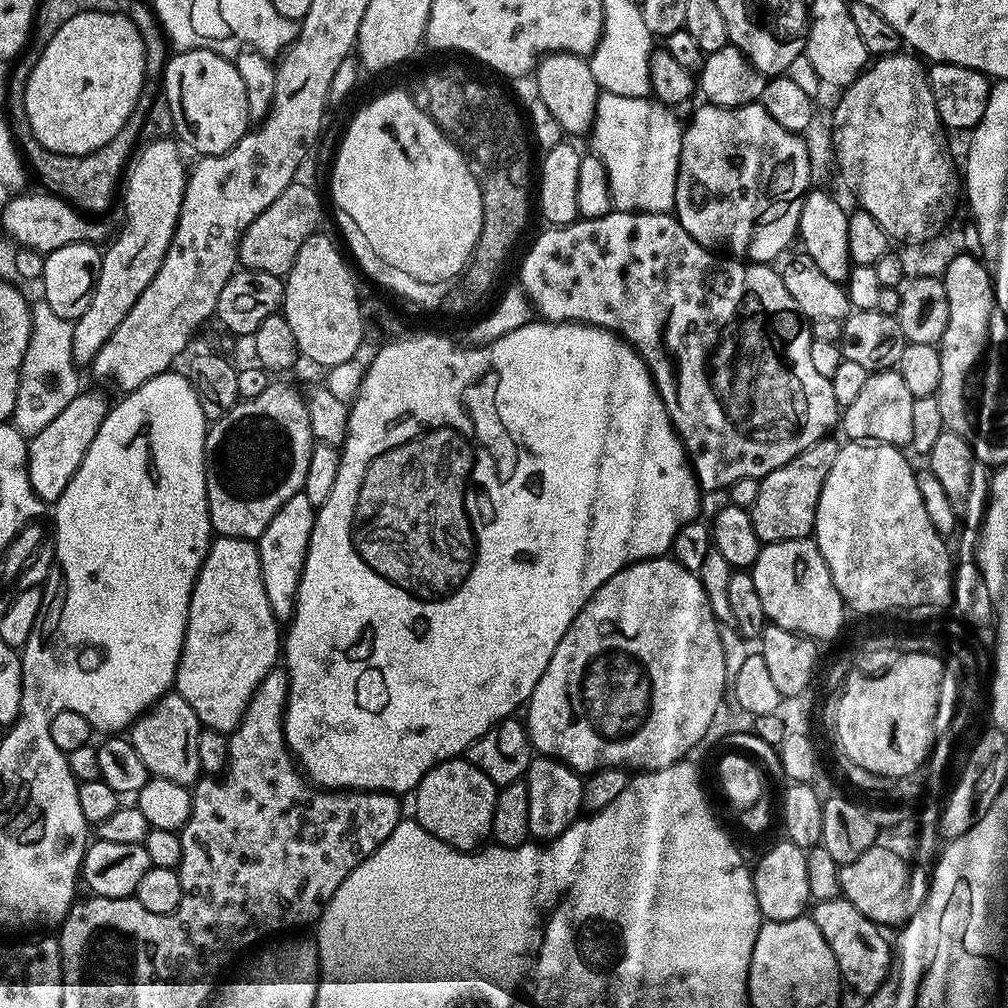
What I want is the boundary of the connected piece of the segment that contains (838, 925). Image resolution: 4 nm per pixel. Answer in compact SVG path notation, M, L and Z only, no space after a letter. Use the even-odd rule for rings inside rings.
M843 895L829 900L818 900L811 905L812 921L822 930L822 938L826 938L826 946L834 954L834 962L838 962L840 979L860 995L860 998L873 996L890 978L894 968L894 948L883 936L881 925L874 923L854 902L845 900Z

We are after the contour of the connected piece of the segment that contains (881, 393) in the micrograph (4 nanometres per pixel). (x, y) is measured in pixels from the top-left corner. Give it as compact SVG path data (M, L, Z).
M898 370L874 372L868 375L866 383L858 393L854 402L843 405L842 415L838 424L852 442L871 442L874 444L893 444L895 448L903 449L911 445L912 408L916 397L910 394L906 381Z

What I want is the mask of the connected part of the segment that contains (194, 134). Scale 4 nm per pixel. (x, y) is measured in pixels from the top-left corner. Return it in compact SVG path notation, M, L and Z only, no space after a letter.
M186 50L176 52L164 65L162 95L170 104L173 126L179 143L185 149L193 148L200 156L226 154L250 130L248 107L246 106L246 86L242 86L242 77L238 75L235 63L229 57L220 56L210 50Z

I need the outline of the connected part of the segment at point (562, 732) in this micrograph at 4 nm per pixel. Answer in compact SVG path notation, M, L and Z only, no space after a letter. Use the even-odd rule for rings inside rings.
M671 558L640 560L637 564L631 564L629 568L623 568L621 572L614 574L614 578L610 578L606 581L602 587L588 599L586 606L582 606L582 610L574 618L570 630L566 630L566 634L562 634L562 642L558 642L558 650L554 650L554 658L550 658L550 666L546 666L546 674L542 674L542 678L538 678L538 686L534 686L534 694L530 697L526 705L526 713L528 712L528 716L526 715L526 727L533 749L541 756L555 756L557 760L560 760L563 764L569 764L575 772L581 774L587 774L605 766L610 768L627 768L629 770L656 772L659 768L681 763L681 761L687 757L684 755L686 755L696 743L699 745L701 741L703 741L707 727L710 726L715 712L722 707L722 703L725 701L723 700L724 696L726 698L726 689L730 684L730 664L728 668L728 660L724 657L724 644L720 641L720 633L722 633L722 628L716 621L715 614L712 612L711 604L707 598L706 590L703 589L703 584L697 573L686 570L676 560Z

